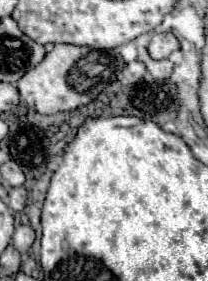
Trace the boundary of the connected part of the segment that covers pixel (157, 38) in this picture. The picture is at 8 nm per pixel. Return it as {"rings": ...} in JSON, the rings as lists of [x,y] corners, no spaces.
{"rings":[[[165,31],[165,33],[153,33],[151,43],[149,43],[149,55],[153,59],[167,59],[175,49],[179,49],[179,41],[173,33]]]}

